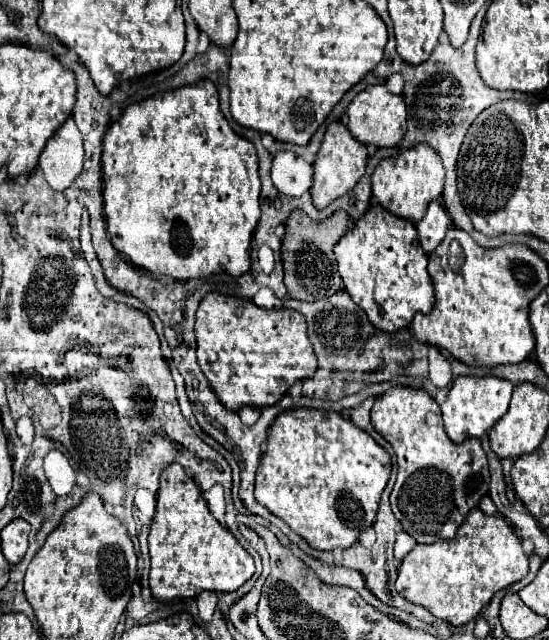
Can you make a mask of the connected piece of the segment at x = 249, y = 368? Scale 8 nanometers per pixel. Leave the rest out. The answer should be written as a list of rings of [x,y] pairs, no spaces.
[[[207,293],[197,309],[195,335],[201,371],[227,411],[275,405],[295,381],[313,377],[317,369],[307,323],[293,309],[263,311],[249,299]]]

